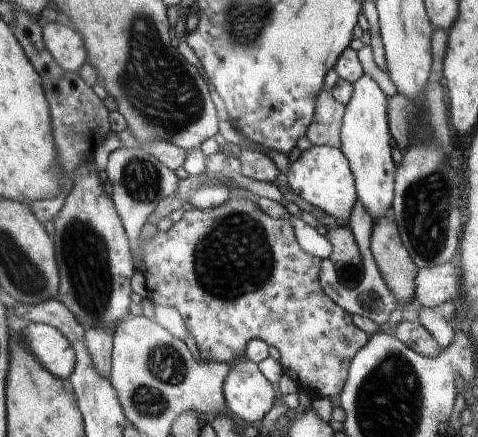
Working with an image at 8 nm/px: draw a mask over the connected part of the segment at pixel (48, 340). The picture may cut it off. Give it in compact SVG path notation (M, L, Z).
M30 323L20 330L27 348L42 365L61 380L69 379L77 365L77 354L66 335L45 323Z

